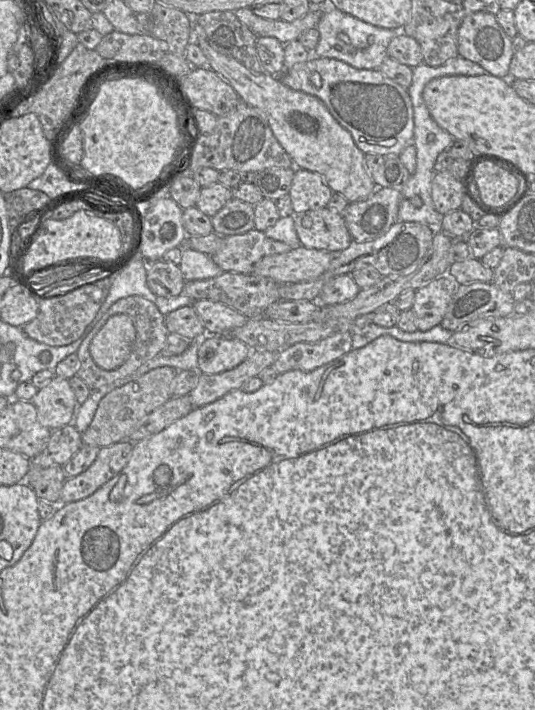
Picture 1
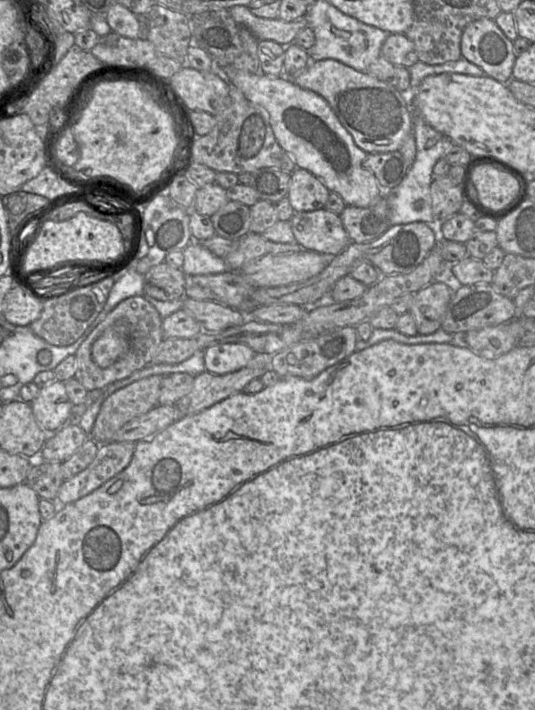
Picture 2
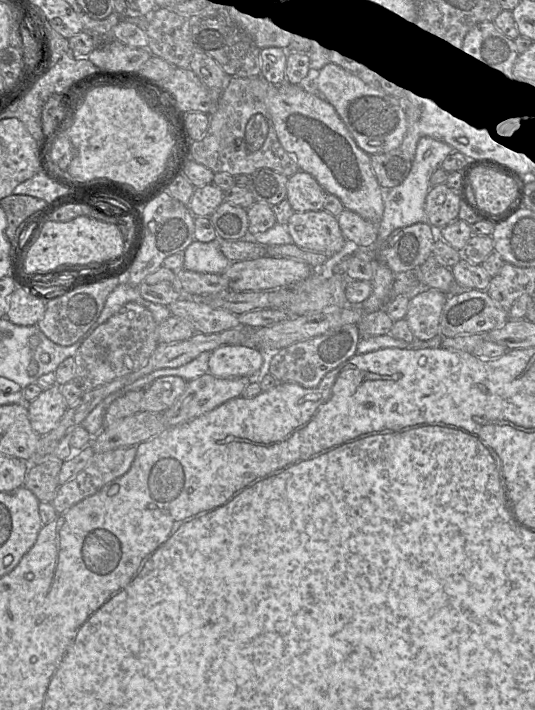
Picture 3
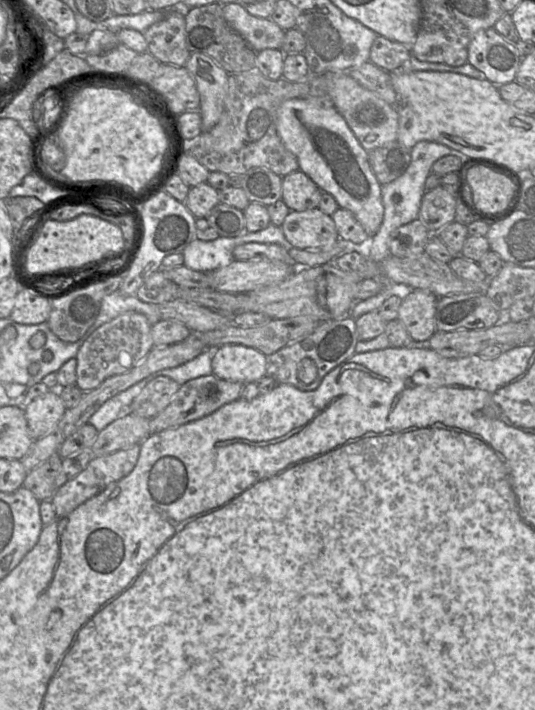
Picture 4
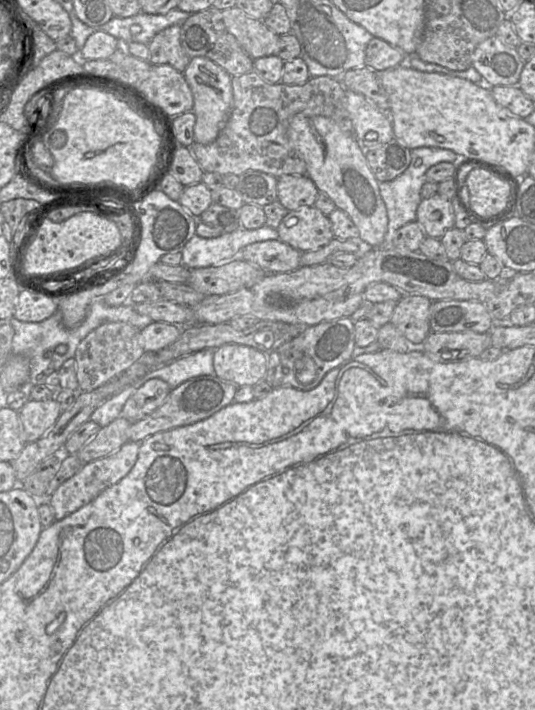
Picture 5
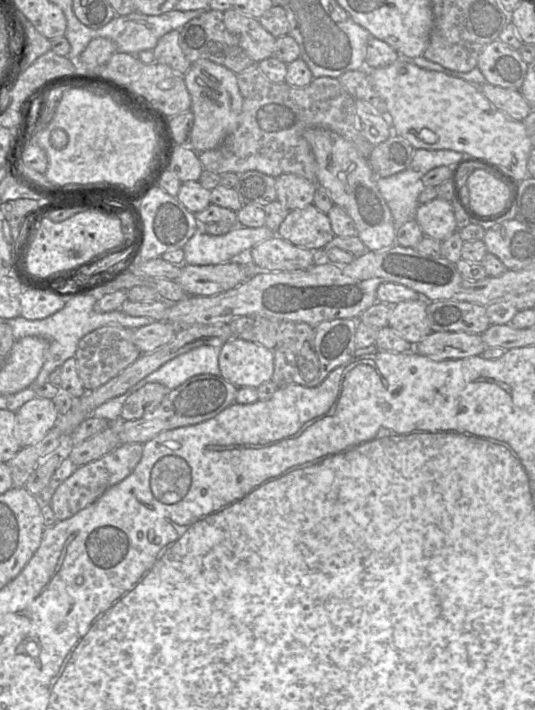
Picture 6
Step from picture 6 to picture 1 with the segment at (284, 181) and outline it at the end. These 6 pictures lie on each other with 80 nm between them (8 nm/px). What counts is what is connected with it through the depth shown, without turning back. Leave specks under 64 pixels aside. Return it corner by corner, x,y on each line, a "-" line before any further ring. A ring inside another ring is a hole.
303,168
295,169
289,191
294,214
327,207
332,194
321,174

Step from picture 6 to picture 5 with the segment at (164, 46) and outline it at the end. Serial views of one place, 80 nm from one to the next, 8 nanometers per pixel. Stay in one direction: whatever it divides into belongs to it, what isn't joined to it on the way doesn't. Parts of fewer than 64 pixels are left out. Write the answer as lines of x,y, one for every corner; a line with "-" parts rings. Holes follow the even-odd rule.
172,25
157,33
148,44
151,65
169,64
179,72
184,72
190,57
181,45
181,25

